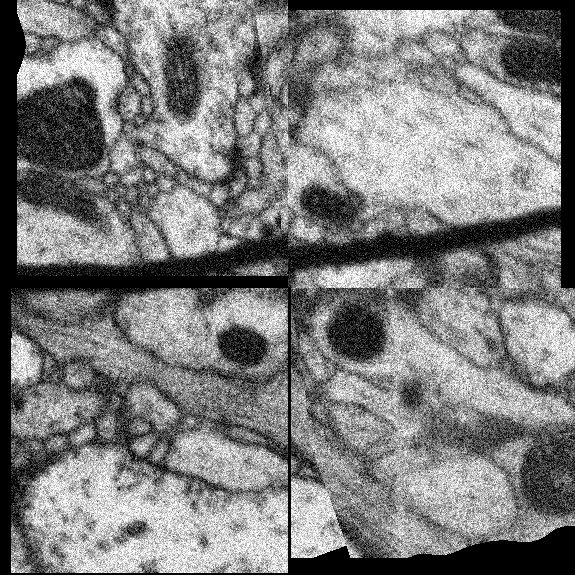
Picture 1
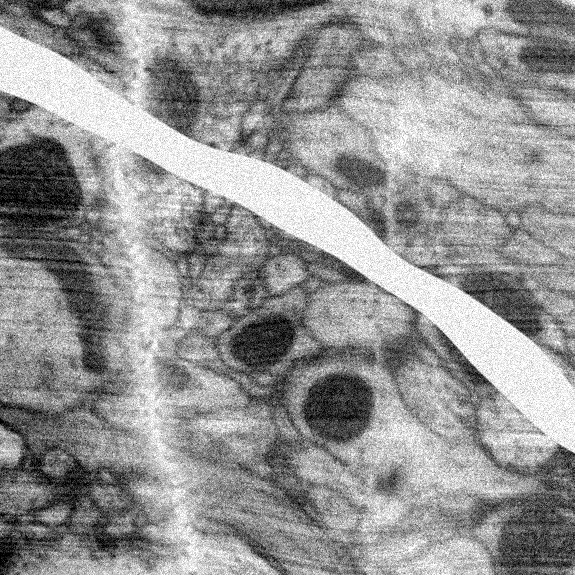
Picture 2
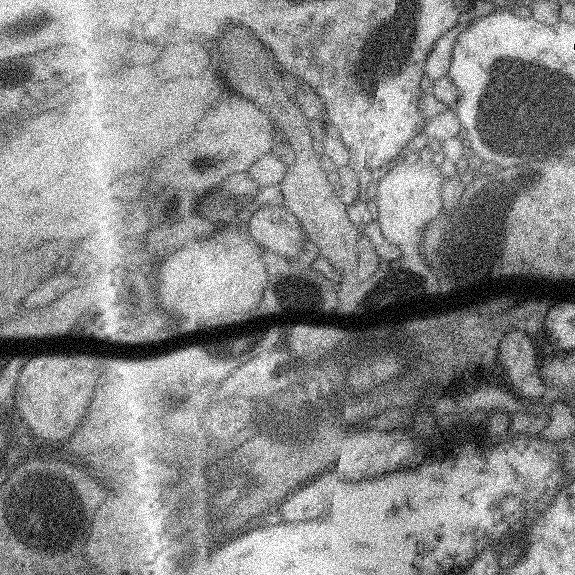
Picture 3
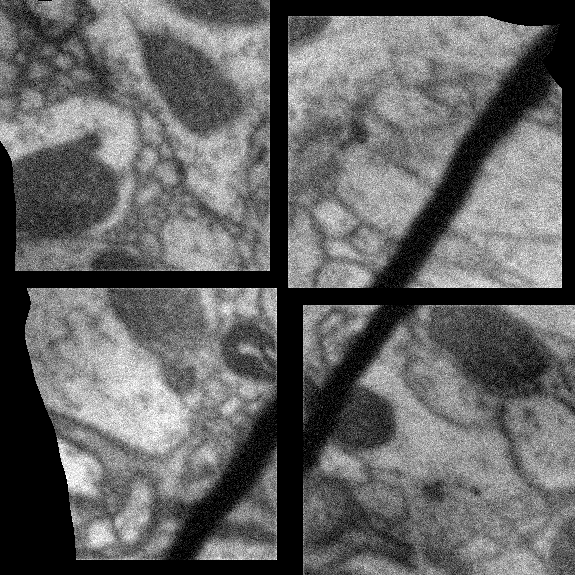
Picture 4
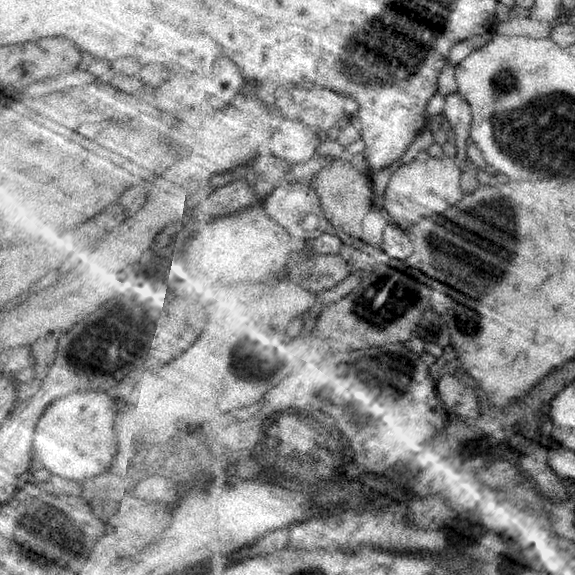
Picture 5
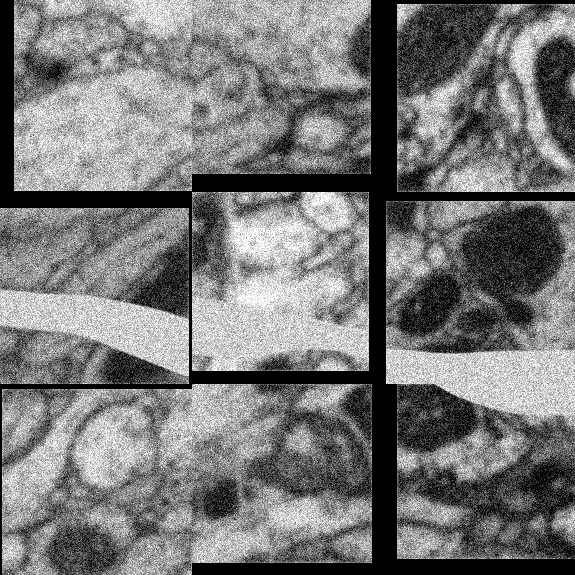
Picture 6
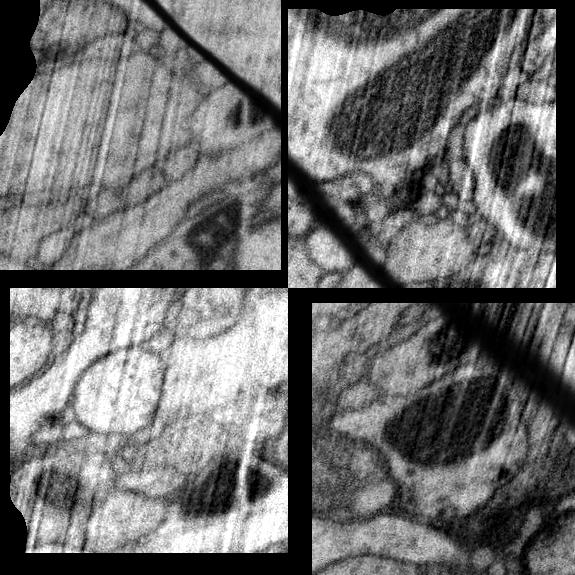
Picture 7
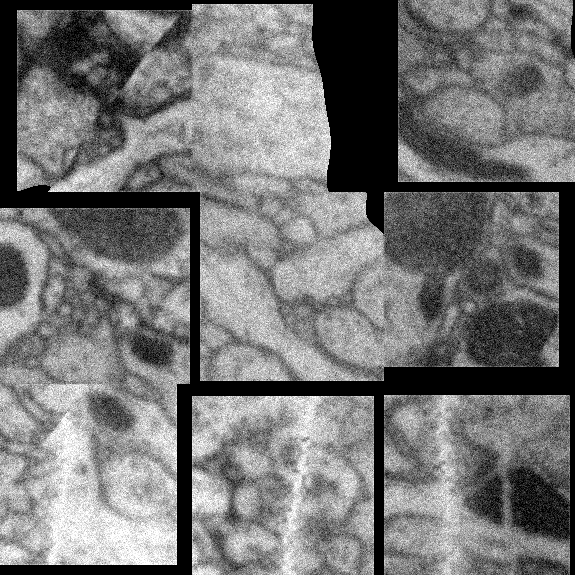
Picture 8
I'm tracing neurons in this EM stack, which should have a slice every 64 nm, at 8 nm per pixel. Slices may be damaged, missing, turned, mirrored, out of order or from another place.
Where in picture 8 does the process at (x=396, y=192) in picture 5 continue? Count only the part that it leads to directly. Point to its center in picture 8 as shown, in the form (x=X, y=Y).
(x=91, y=362)

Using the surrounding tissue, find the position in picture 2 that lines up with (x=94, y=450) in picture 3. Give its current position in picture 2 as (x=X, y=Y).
(x=484, y=493)

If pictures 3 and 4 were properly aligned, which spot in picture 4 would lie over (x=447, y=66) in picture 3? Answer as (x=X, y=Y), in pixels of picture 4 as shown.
(x=139, y=138)

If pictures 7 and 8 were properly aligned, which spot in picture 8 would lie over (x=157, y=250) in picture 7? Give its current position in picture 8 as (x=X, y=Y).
(x=172, y=427)

